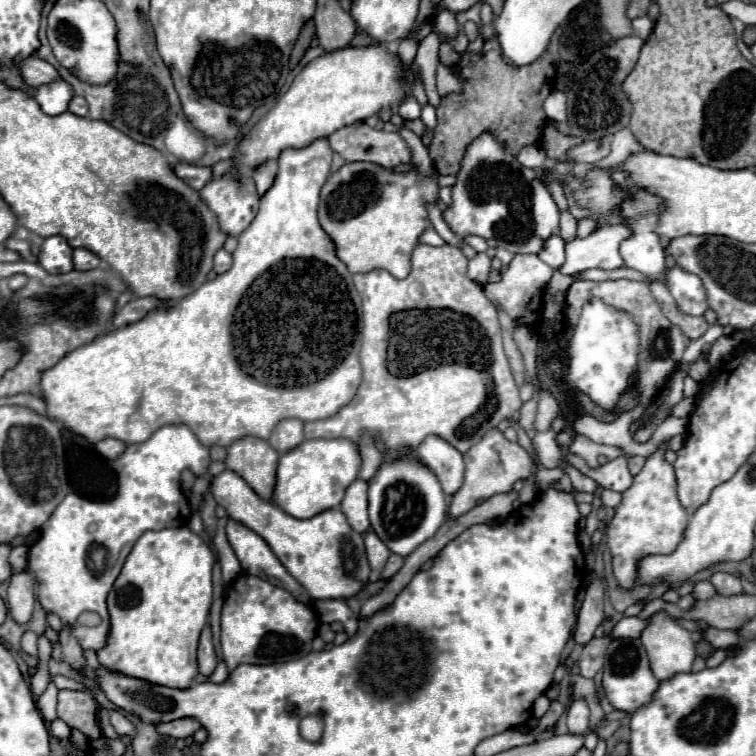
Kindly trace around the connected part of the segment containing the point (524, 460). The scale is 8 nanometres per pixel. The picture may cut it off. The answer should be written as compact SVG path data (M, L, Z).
M497 428L489 430L465 454L465 482L461 490L453 496L453 502L449 506L449 518L457 518L469 512L473 506L485 502L489 496L509 492L517 480L531 476L531 464L531 456L519 444L507 442L505 436L498 436Z

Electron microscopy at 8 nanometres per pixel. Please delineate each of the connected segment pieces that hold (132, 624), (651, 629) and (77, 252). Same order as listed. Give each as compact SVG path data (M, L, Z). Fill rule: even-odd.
M187 526L145 532L135 542L121 574L113 584L113 590L107 596L111 626L105 646L97 650L99 664L109 670L147 680L151 684L161 684L169 688L189 688L197 674L199 634L209 618L211 608L213 562L215 558L209 544L203 542L197 534L193 534Z
M659 610L649 618L639 640L647 650L649 664L651 664L653 674L657 676L657 680L667 680L679 672L691 670L691 664L695 660L695 640L691 638L691 632L685 630L683 626L679 626L677 620L673 616L669 616L665 610Z
M75 248L73 250L73 262L75 262L75 270L93 270L99 266L99 256L93 254L87 248Z

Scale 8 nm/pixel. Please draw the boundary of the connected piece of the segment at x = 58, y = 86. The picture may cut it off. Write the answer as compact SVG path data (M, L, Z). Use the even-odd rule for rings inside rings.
M53 80L53 84L43 84L35 90L35 100L39 102L41 110L49 116L63 114L73 96L73 88L69 88L65 80Z

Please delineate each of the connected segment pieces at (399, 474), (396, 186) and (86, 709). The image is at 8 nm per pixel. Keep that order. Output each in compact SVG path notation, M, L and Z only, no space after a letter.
M409 446L385 450L381 466L369 480L369 520L381 542L391 552L409 556L417 546L433 538L445 522L445 512L445 494L437 476L433 476L425 464L413 460L413 450Z
M401 128L399 134L413 150L411 172L389 174L373 162L347 162L333 172L321 188L319 224L333 240L337 258L351 274L383 268L395 278L405 278L411 270L411 252L417 246L417 238L429 226L425 202L437 202L439 186L431 178L435 168L415 132Z
M59 690L57 716L69 724L69 728L85 734L89 742L101 738L101 728L97 724L97 702L91 694L83 690Z

